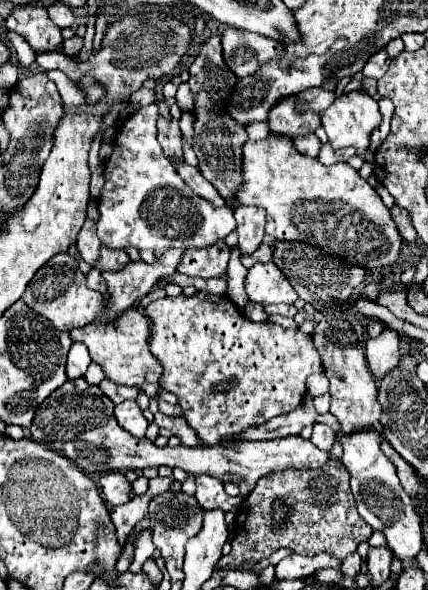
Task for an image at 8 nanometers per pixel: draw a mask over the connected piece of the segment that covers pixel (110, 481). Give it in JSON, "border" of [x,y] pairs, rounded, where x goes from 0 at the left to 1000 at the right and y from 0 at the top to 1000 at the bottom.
{"border":[[[250,802],[231,812],[236,822],[236,836],[241,846],[269,859],[269,856],[287,856],[301,849],[301,832],[306,832],[306,819],[292,812],[287,802]]]}

